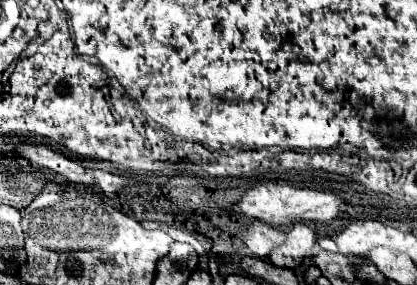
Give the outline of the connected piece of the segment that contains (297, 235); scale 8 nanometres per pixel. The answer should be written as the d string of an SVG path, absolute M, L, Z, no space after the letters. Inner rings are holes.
M304 223L292 225L286 231L286 245L274 249L270 263L284 269L304 267L312 261L314 245L316 245L316 235L310 227L306 227Z

